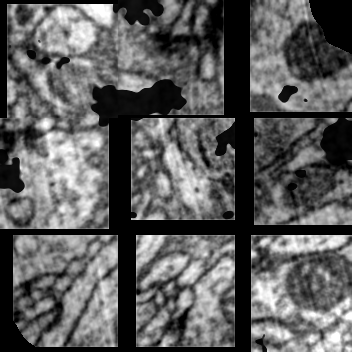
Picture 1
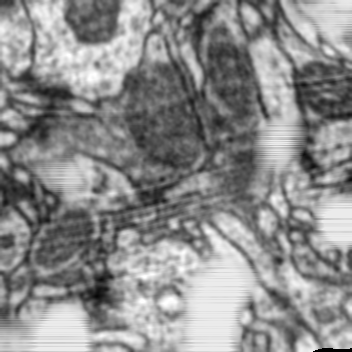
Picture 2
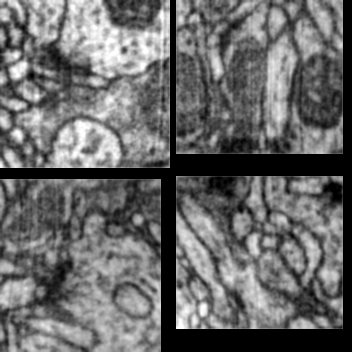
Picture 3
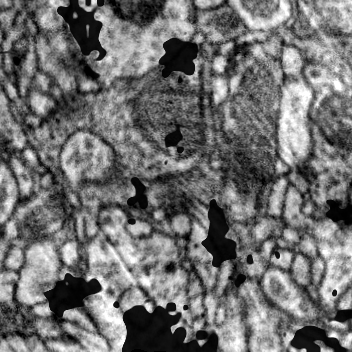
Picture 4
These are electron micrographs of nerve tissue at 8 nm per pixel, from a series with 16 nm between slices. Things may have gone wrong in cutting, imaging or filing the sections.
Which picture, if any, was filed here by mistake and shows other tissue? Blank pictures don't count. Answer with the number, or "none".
none

